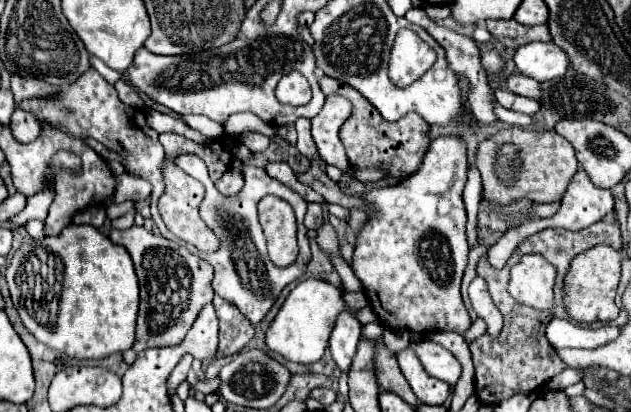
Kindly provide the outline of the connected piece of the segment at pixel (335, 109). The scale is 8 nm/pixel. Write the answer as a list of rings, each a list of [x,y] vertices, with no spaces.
[[[328,96],[326,104],[312,118],[312,138],[318,146],[318,154],[326,164],[334,164],[342,172],[350,168],[344,154],[344,146],[338,138],[338,130],[350,116],[350,102],[344,96]]]

